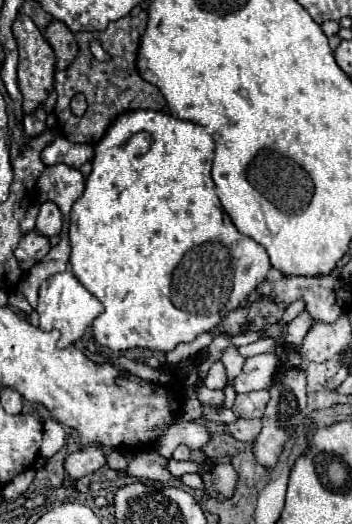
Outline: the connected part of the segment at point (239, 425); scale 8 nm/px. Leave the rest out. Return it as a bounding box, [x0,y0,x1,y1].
[225,419,261,443]

